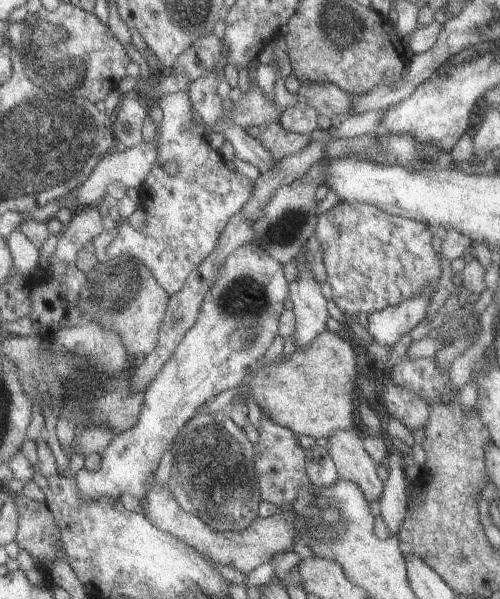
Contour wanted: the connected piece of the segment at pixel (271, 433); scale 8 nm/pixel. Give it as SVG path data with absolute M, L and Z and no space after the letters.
M265 414L261 418L259 433L259 440L256 443L256 469L263 498L280 508L293 504L305 490L306 484L313 483L307 468L307 449L299 444L299 434L277 424Z

